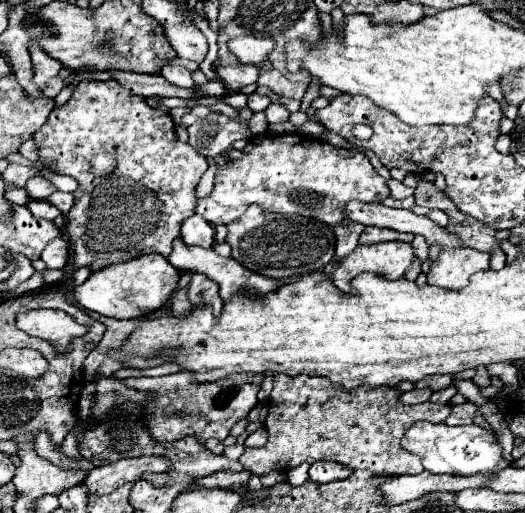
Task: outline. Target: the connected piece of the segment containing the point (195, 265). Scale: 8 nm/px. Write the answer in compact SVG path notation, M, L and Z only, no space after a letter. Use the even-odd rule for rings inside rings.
M177 239L177 243L173 243L173 251L169 255L169 263L173 263L173 267L177 267L179 271L195 271L195 273L203 273L209 279L217 281L219 289L221 289L221 299L223 303L227 303L231 297L235 297L239 291L245 289L255 289L257 295L267 295L277 291L279 287L287 285L287 283L295 283L299 277L287 277L287 279L271 279L265 275L259 275L247 267L243 267L239 261L231 259L231 257L221 257L217 255L213 249L201 249L201 247L189 247L185 243L181 243L181 239Z

